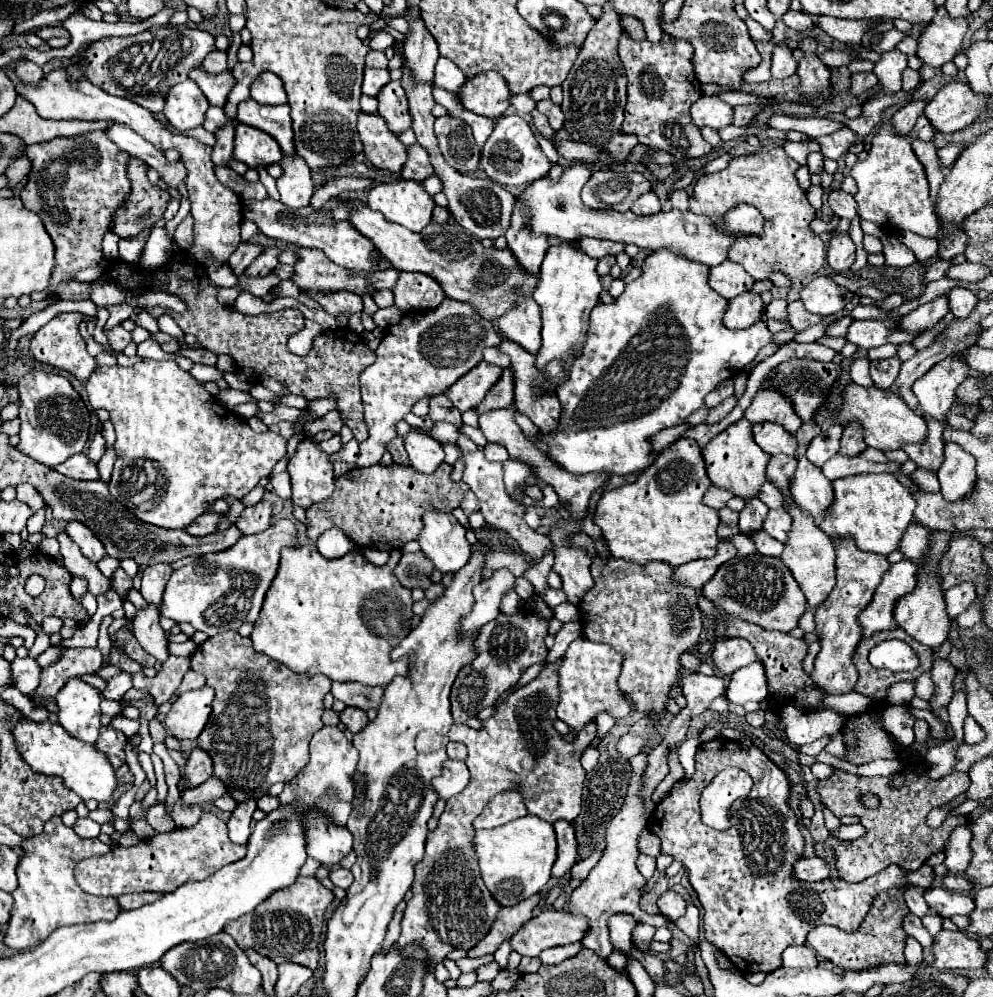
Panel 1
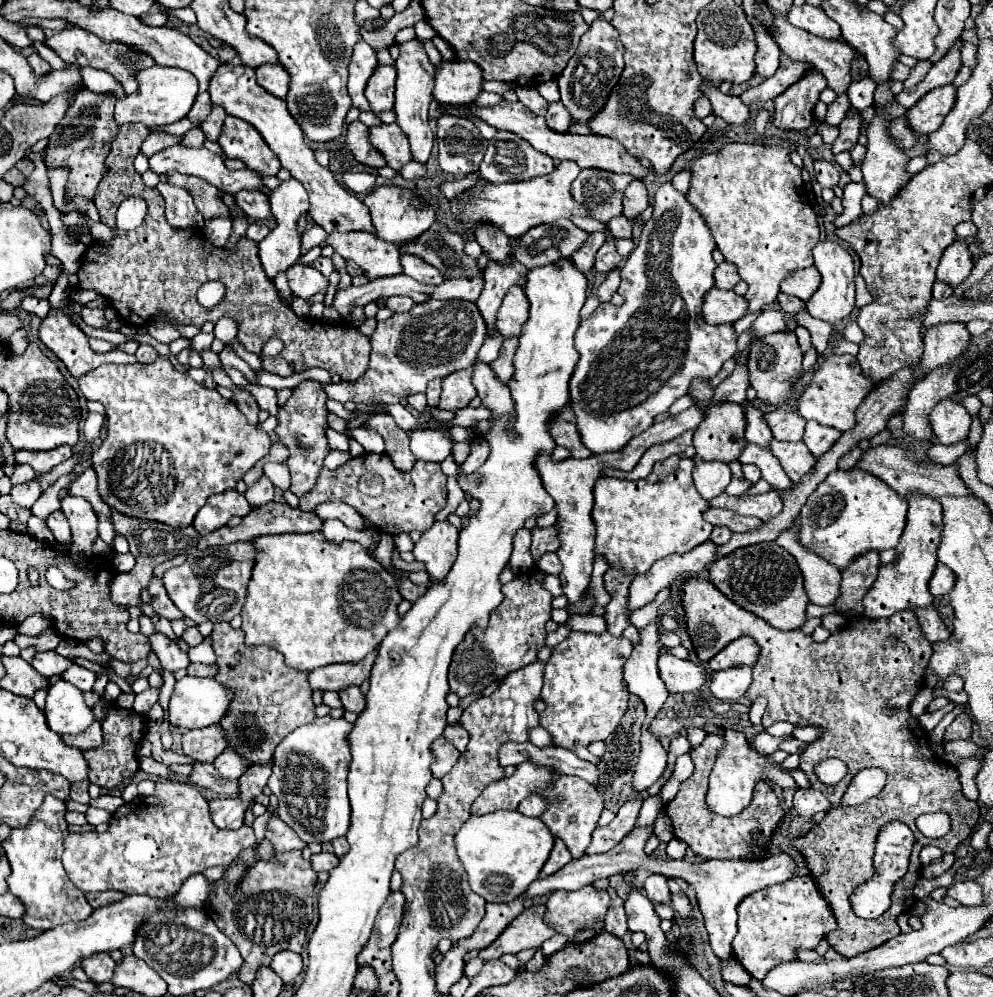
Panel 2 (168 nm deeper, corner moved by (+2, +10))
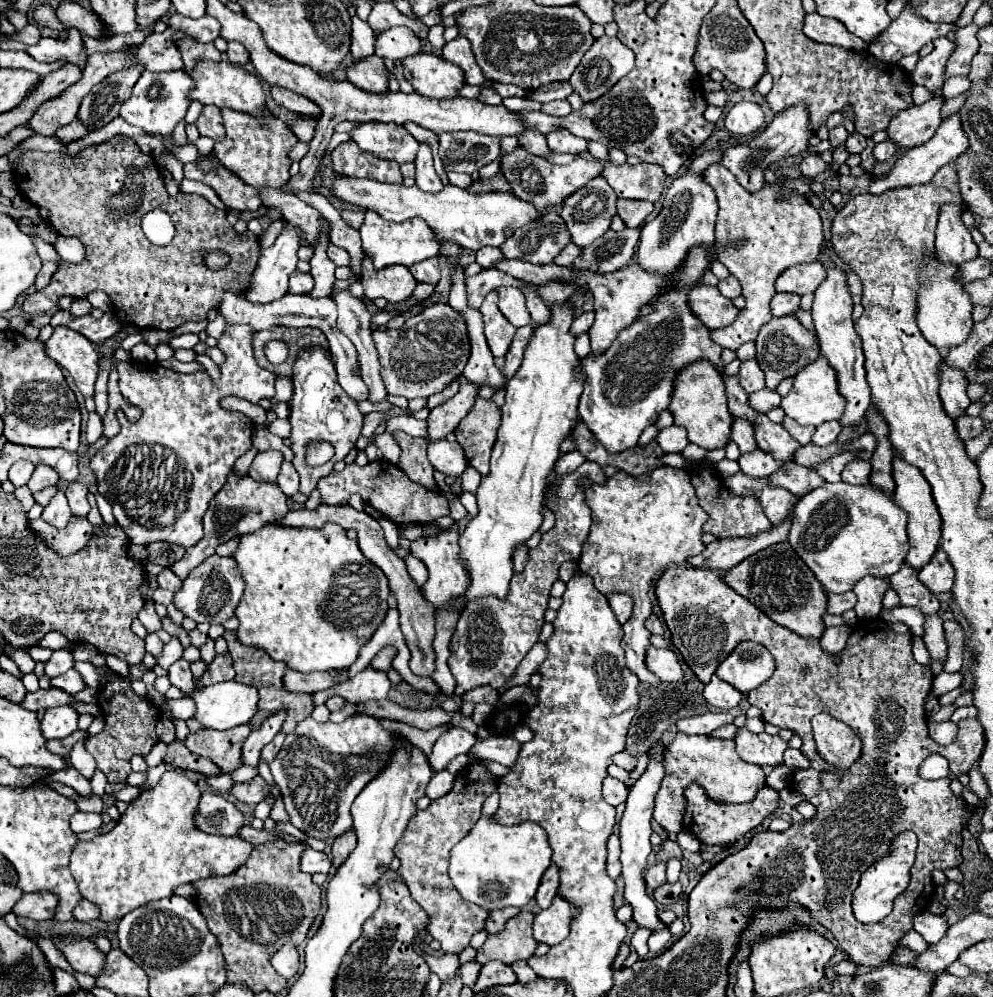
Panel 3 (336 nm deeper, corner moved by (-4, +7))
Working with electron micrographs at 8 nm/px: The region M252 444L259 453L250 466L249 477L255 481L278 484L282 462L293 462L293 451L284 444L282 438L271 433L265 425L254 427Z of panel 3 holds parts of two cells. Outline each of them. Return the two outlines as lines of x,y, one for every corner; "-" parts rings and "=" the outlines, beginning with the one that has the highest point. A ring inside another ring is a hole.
265,425
254,427
252,444
259,452
269,451
272,449
281,451
285,461
288,463
293,462
292,459
295,456
293,455
293,451
291,451
291,449
284,444
282,438
271,433
=
269,450
257,453
249,469
249,477
255,481
278,484
278,475
282,468
281,451

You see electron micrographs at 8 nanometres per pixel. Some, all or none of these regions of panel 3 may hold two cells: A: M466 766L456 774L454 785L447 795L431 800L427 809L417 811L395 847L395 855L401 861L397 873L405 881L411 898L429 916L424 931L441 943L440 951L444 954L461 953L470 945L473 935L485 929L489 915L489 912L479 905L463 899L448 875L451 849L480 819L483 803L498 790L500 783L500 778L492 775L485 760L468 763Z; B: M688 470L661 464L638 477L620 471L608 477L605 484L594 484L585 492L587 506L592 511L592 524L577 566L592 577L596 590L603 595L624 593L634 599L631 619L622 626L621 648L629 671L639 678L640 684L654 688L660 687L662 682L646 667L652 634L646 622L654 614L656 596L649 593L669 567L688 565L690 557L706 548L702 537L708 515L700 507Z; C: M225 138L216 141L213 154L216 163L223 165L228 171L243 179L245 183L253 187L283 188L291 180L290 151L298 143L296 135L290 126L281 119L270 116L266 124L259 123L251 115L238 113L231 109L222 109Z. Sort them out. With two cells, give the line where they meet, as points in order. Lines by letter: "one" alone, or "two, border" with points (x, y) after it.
A: one
B: one
C: one

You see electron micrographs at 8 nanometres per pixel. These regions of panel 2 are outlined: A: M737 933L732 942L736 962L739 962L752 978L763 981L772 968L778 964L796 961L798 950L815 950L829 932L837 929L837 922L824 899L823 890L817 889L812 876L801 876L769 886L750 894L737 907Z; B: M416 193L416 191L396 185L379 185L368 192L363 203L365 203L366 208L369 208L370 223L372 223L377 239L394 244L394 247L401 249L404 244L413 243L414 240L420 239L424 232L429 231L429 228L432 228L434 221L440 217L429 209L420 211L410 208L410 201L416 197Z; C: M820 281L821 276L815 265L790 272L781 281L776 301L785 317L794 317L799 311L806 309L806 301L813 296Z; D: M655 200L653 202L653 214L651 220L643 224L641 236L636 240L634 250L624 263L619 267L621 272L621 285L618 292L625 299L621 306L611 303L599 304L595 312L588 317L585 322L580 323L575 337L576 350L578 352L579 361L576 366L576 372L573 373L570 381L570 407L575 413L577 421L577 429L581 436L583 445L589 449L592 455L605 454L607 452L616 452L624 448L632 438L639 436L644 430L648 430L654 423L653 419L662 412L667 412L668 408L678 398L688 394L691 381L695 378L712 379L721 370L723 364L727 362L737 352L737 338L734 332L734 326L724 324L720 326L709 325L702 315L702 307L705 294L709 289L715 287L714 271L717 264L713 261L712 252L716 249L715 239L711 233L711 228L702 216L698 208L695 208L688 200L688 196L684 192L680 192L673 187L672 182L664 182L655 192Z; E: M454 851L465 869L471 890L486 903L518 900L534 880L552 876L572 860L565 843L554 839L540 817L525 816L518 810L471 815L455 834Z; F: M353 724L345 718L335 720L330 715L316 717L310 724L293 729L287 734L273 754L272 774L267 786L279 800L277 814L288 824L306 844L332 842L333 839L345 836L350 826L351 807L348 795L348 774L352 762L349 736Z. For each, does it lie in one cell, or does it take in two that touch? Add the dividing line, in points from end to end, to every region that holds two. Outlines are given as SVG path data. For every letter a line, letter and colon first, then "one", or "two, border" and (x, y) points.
A: one
B: one
C: two, border (780, 291), (795, 295), (805, 302)
D: one
E: two, border (555, 839), (548, 857), (538, 873), (538, 877)
F: one

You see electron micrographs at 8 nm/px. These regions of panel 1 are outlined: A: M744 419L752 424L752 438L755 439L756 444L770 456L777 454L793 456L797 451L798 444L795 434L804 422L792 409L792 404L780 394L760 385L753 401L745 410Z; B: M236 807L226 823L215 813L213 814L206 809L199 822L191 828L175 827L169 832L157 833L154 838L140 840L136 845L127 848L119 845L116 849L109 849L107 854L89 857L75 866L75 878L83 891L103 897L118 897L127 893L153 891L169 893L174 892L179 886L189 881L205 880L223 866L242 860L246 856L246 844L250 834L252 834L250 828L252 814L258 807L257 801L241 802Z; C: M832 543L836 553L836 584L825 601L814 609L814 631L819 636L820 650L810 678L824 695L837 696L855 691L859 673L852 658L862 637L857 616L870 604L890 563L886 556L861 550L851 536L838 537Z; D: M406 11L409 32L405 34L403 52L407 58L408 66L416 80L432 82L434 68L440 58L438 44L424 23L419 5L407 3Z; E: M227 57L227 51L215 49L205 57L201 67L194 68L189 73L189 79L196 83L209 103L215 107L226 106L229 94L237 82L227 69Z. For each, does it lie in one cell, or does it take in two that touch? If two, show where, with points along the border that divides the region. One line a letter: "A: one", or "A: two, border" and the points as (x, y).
A: two, border (752, 424), (755, 422), (773, 421), (794, 435)
B: two, border (226, 823), (228, 837), (234, 843), (245, 846)
C: one
D: one
E: two, border (199, 68), (211, 73), (218, 73), (227, 69)

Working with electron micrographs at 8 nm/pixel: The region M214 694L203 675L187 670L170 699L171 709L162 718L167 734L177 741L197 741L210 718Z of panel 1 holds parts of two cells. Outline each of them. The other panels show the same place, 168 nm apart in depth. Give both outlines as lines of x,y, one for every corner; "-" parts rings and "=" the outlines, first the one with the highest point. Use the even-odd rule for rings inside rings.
191,669
187,670
183,675
179,688
177,688
177,691
171,697
170,703
173,703
173,701
175,701
179,695
184,694
184,692
199,689
203,686
206,686
206,679
204,679
204,676
199,675
199,673
=
210,686
184,692
162,718
167,734
177,741
196,740
210,718
215,692

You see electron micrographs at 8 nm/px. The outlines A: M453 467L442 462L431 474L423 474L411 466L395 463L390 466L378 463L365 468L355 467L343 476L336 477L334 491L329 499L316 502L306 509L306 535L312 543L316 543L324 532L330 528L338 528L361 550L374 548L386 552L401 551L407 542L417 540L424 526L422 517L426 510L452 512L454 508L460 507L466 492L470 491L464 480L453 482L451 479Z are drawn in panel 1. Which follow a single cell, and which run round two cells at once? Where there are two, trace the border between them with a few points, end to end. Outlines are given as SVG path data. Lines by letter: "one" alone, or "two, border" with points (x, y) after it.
A: one

